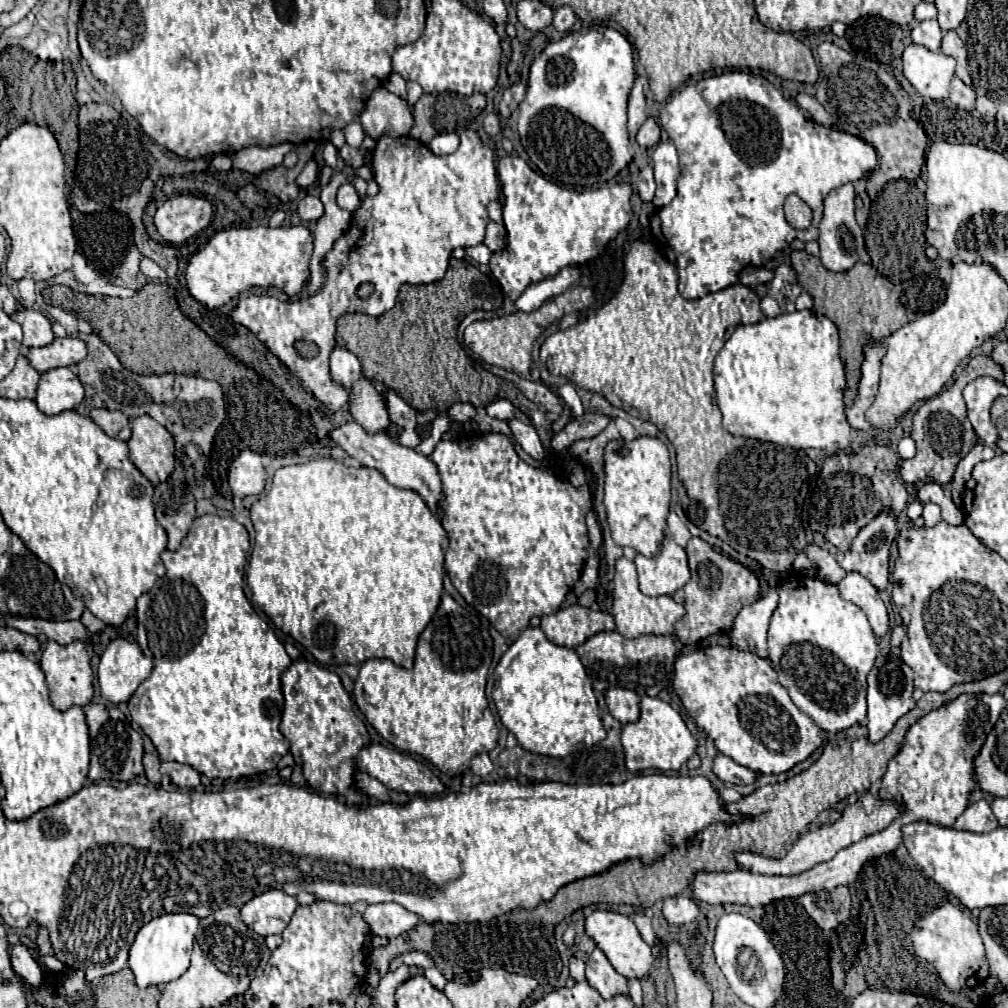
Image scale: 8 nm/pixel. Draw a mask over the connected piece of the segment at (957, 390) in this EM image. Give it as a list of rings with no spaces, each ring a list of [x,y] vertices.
[[[974,356],[968,366],[954,378],[952,386],[944,388],[936,396],[928,398],[920,410],[914,414],[912,422],[912,440],[916,442],[916,456],[908,462],[900,464],[900,478],[906,484],[916,484],[916,482],[938,482],[938,484],[948,484],[954,476],[954,466],[960,458],[968,454],[968,450],[978,442],[970,420],[966,418],[966,404],[962,398],[962,390],[966,384],[980,376],[992,376],[994,380],[1002,380],[1002,368],[990,358],[990,356]]]

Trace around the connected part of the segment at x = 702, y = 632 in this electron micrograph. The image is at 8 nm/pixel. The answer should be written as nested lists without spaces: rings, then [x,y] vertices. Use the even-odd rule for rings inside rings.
[[[692,538],[688,542],[686,554],[692,578],[684,588],[676,590],[672,598],[676,602],[682,602],[682,606],[686,608],[686,614],[676,622],[676,638],[682,644],[694,644],[702,638],[708,638],[710,634],[728,632],[740,608],[752,604],[758,598],[760,584],[748,568],[714,552],[712,546],[700,538]]]

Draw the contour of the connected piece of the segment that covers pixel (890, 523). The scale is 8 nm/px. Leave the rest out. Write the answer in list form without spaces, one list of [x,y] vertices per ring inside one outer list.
[[[882,512],[868,526],[864,526],[852,548],[840,560],[844,570],[856,570],[866,576],[878,590],[884,590],[888,584],[888,552],[896,538],[896,520]]]

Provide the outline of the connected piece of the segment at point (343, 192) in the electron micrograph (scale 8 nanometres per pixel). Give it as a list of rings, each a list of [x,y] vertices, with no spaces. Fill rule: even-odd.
[[[348,182],[348,184],[342,184],[342,186],[338,188],[336,204],[338,204],[342,210],[350,212],[352,216],[358,212],[358,208],[360,208],[360,196],[358,196],[358,192],[356,192],[354,184],[350,184],[350,182]]]

